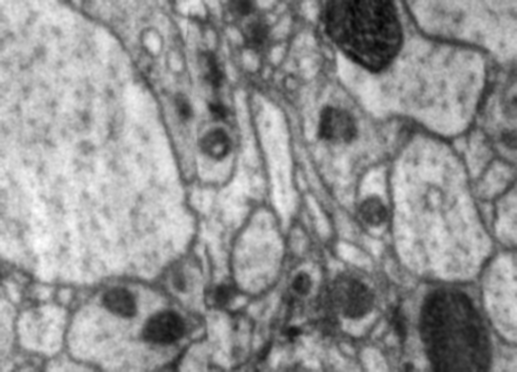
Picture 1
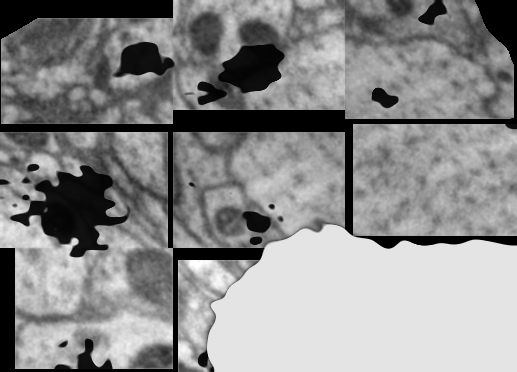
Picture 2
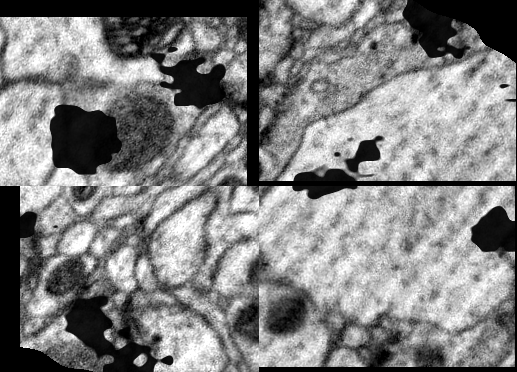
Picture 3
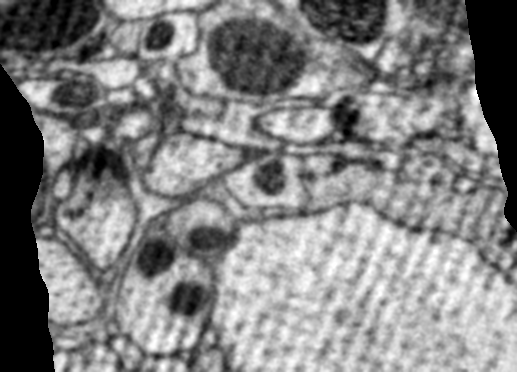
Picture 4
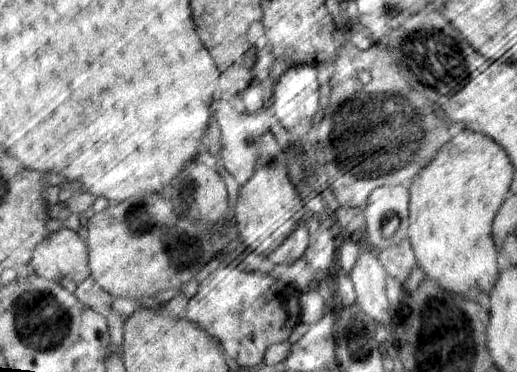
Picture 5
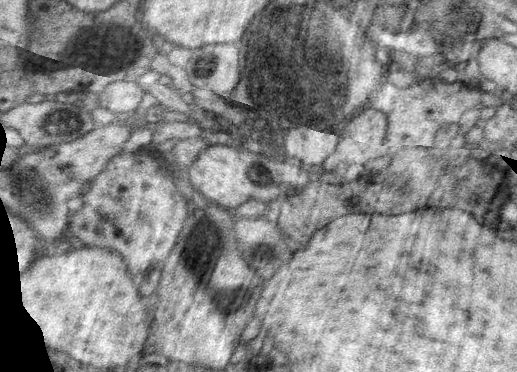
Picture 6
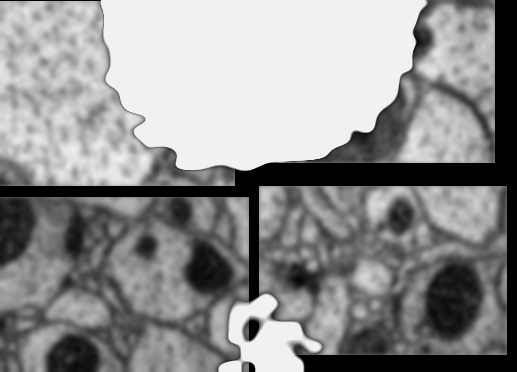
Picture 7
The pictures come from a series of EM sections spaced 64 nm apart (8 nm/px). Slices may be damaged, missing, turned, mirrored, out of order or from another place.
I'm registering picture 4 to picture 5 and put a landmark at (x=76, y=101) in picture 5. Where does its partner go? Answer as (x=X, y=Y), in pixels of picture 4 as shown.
(x=326, y=360)

